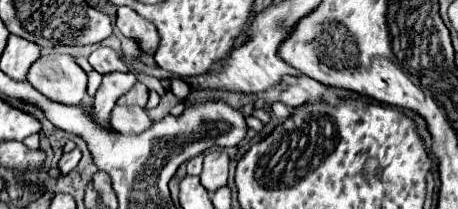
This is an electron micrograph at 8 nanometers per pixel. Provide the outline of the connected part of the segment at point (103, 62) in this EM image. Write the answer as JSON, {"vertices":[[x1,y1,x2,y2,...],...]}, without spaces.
{"vertices":[[98,48,90,54,88,62,92,64,92,68,100,74,110,74,110,72,126,72,126,64,122,62,122,58,118,56,116,50,112,48]]}

